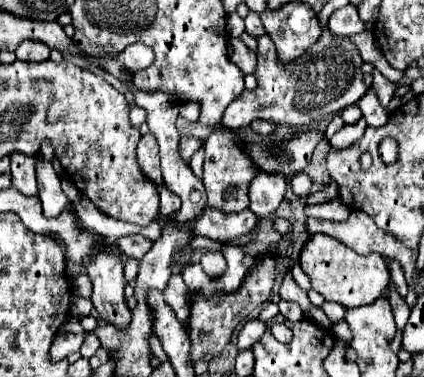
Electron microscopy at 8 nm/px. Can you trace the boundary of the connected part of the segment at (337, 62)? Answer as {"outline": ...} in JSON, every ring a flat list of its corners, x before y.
{"outline":[[323,27,321,37,309,51,287,65,279,61,275,45,267,35,257,37,257,59,257,87,253,91,245,89,223,113,221,123,229,129,245,129,255,119,287,127,311,127,315,121,337,115,343,107,357,103,367,91,361,71,363,59,357,45,349,37,331,35,329,27]]}

